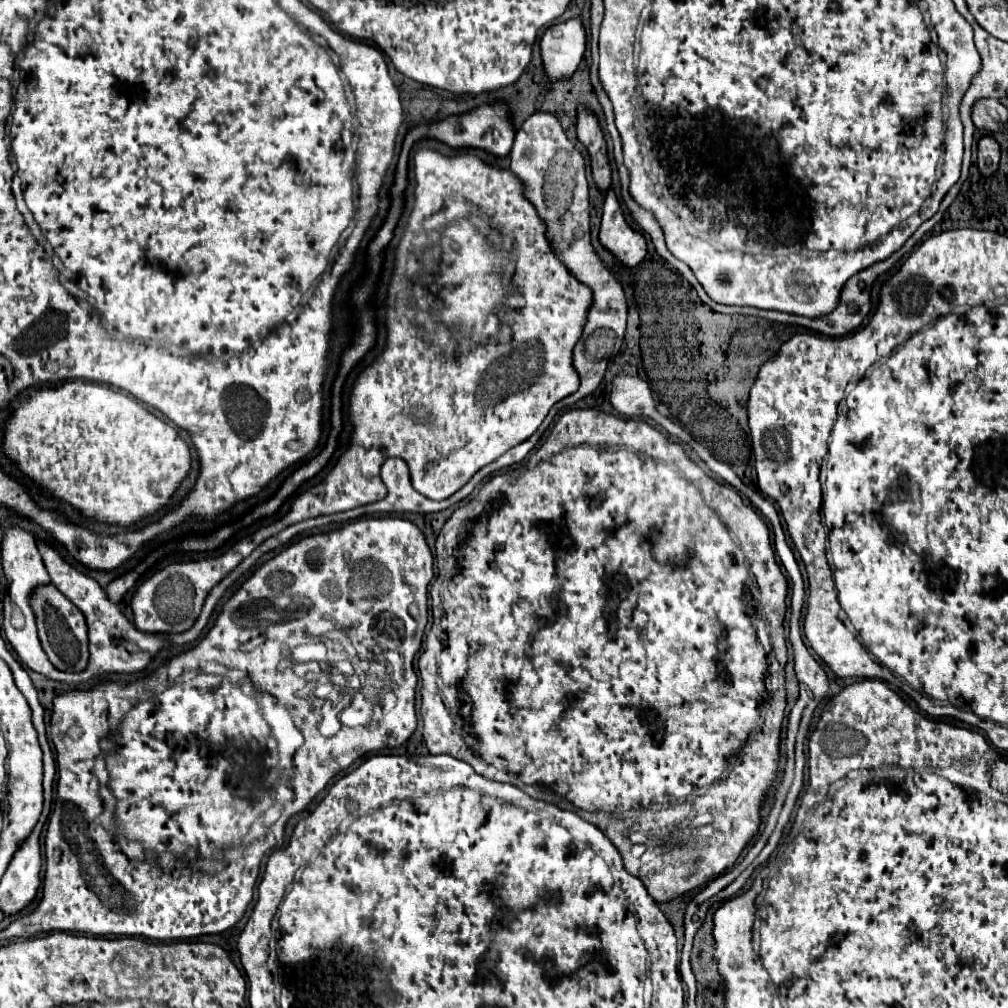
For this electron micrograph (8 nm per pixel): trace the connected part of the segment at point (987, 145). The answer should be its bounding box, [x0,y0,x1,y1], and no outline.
[978,136,1000,178]

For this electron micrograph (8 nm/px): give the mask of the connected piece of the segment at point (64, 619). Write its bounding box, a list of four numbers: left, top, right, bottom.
[32,586,88,672]

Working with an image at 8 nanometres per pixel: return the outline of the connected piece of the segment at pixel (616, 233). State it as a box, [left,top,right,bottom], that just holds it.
[598,190,646,268]

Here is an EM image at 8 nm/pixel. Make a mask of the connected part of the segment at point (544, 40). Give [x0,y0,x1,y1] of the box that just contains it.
[540,18,586,80]

